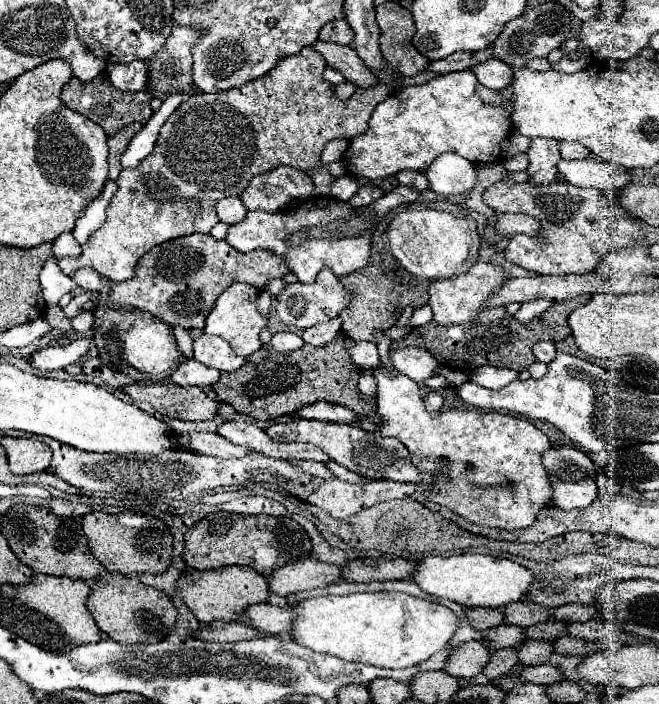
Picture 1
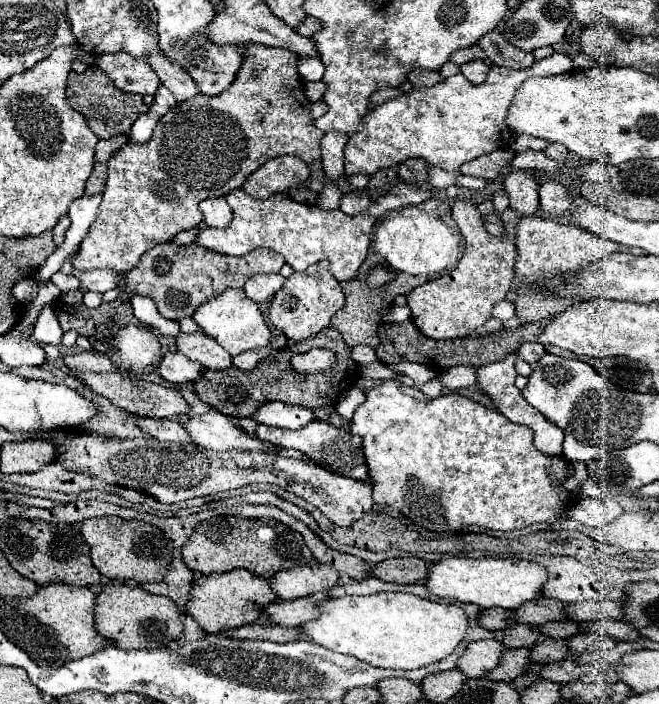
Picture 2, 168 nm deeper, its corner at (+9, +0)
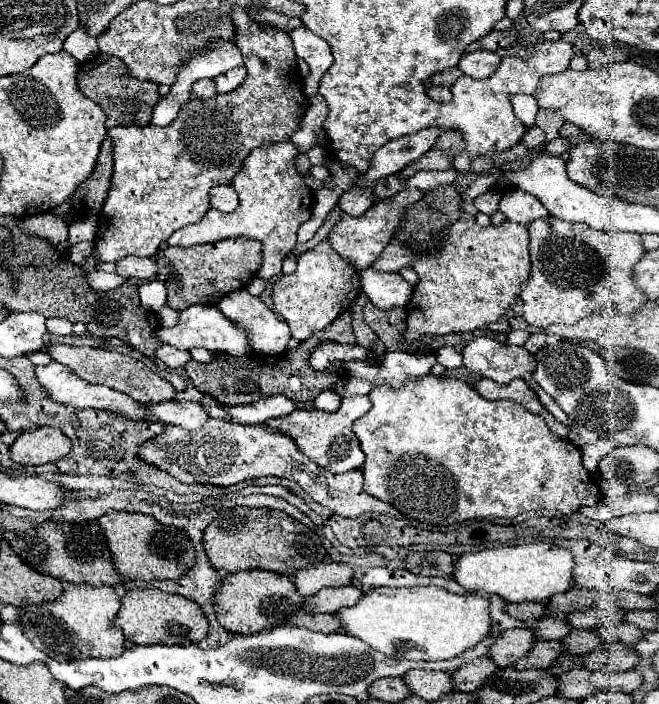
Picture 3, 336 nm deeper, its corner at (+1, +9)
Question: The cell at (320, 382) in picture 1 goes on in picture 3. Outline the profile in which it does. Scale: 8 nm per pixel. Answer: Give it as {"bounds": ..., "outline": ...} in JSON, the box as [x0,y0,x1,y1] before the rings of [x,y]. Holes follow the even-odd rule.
{"bounds":[186,312,356,406],"outline":[[[342,312],[328,328],[316,332],[308,340],[300,342],[298,348],[278,354],[278,356],[264,356],[264,354],[248,354],[248,356],[226,356],[226,354],[216,354],[212,362],[200,364],[196,360],[190,360],[186,364],[186,372],[192,380],[192,384],[204,392],[216,398],[220,404],[226,406],[238,406],[238,404],[252,404],[260,396],[272,396],[272,394],[284,394],[292,400],[314,400],[322,390],[332,390],[334,384],[346,376],[346,370],[336,364],[334,368],[328,368],[324,372],[316,372],[312,368],[304,368],[304,360],[310,356],[312,348],[316,348],[322,340],[338,340],[340,344],[356,344],[354,334],[352,334],[352,316],[350,312]]]}

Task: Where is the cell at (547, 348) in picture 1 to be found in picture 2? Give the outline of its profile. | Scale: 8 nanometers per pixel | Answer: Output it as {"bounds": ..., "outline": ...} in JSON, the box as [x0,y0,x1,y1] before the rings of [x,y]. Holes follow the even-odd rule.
{"bounds":[518,343,546,365],"outline":[[[522,343],[522,345],[518,347],[518,355],[520,355],[524,361],[528,361],[530,365],[534,365],[544,353],[546,353],[546,349],[544,349],[540,343]]]}

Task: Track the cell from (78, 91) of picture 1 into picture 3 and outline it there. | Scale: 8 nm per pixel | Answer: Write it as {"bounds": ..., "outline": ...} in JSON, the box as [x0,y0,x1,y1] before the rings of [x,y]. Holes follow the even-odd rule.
{"bounds":[78,54,158,128],"outline":[[[96,54],[92,60],[80,64],[78,88],[84,96],[96,102],[106,114],[106,128],[114,126],[146,126],[152,118],[152,108],[158,104],[158,84],[132,78],[120,58],[108,54]]]}

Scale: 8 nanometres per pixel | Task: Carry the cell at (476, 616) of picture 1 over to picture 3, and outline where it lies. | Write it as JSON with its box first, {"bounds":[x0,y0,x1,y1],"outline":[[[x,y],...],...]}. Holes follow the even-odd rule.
{"bounds":[506,602,546,620],"outline":[[[520,602],[520,604],[508,604],[506,612],[518,620],[536,620],[546,614],[546,606],[540,602]]]}

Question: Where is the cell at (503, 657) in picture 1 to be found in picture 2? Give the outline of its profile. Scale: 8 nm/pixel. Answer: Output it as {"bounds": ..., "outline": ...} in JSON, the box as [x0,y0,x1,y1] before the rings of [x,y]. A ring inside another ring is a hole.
{"bounds":[486,649,532,681],"outline":[[[504,649],[502,661],[486,677],[494,681],[514,681],[526,671],[528,663],[532,663],[530,649]]]}

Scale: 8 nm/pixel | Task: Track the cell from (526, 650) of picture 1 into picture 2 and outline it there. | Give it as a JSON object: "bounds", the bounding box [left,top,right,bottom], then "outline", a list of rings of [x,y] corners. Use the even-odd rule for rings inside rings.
{"bounds":[532,639,570,663],"outline":[[[542,639],[538,645],[532,647],[532,661],[536,663],[554,663],[560,659],[566,659],[570,655],[570,649],[566,641],[562,639]]]}

